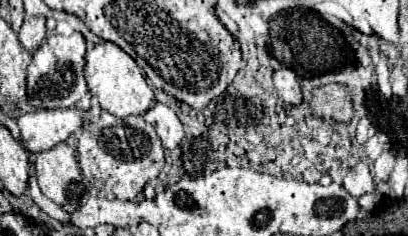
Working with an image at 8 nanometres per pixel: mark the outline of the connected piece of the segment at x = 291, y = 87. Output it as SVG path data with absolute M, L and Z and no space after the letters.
M281 69L273 73L273 83L275 89L279 93L279 97L289 103L289 105L299 105L301 103L301 85L299 85L299 77L295 71L291 69Z

